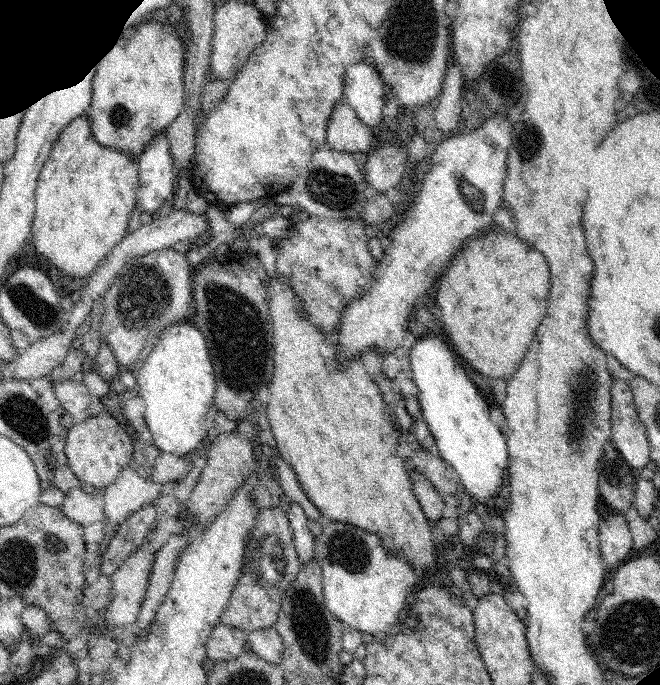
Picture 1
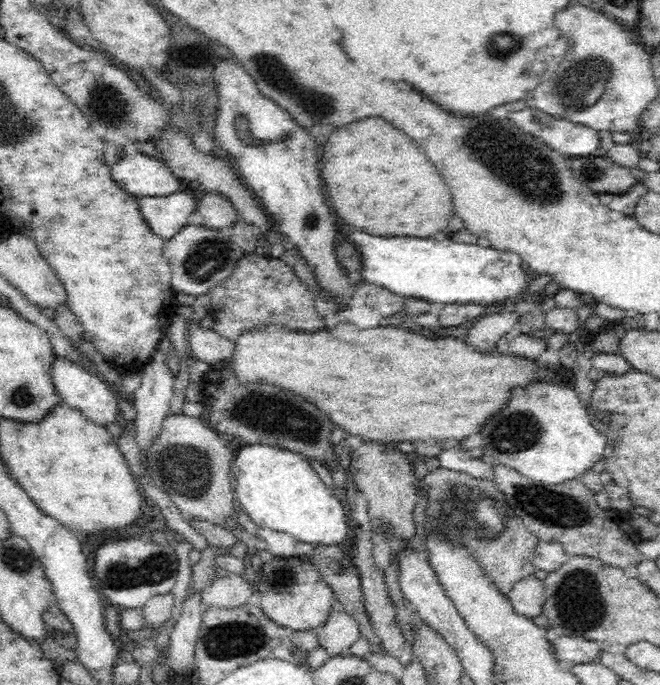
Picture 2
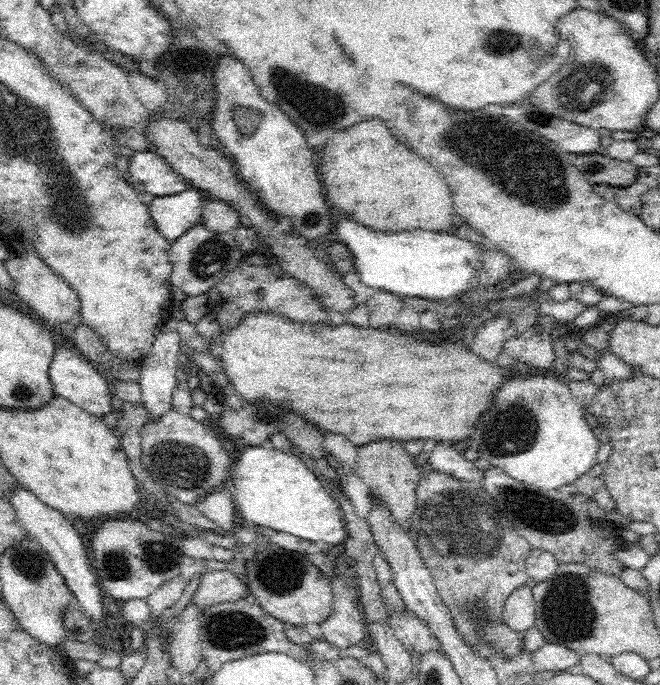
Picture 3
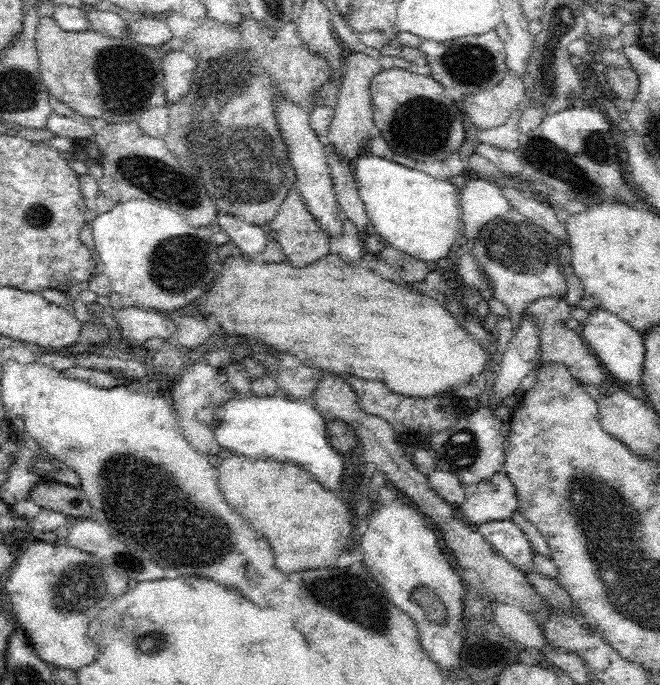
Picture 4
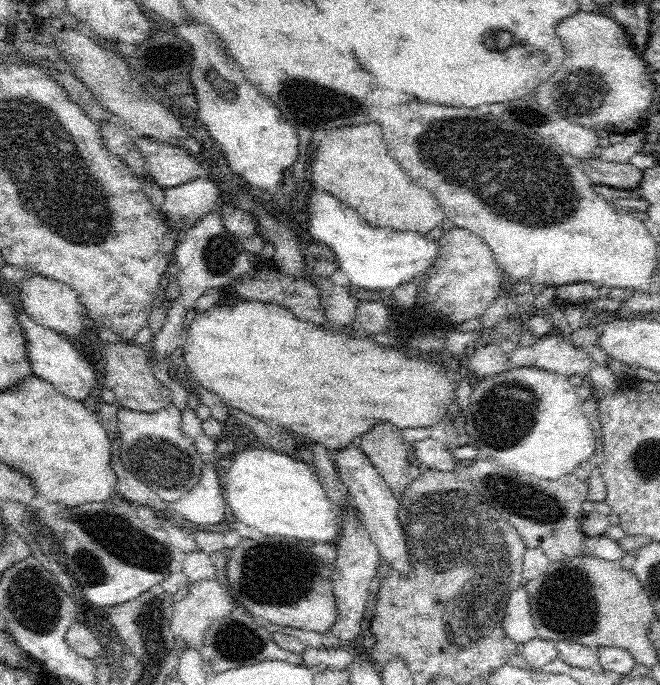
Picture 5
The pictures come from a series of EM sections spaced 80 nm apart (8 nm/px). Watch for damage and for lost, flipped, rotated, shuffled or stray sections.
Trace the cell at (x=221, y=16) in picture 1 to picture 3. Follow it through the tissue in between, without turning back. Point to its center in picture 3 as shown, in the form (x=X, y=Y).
(x=55, y=303)

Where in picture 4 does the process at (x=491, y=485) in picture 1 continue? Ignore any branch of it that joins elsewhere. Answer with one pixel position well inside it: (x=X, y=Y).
(x=281, y=427)

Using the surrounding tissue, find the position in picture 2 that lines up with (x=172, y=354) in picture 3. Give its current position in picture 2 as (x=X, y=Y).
(x=171, y=351)

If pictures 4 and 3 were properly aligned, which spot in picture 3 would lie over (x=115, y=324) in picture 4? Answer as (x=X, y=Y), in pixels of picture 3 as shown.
(x=566, y=351)

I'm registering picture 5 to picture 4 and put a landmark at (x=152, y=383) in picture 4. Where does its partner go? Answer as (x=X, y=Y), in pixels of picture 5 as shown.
(x=527, y=292)

